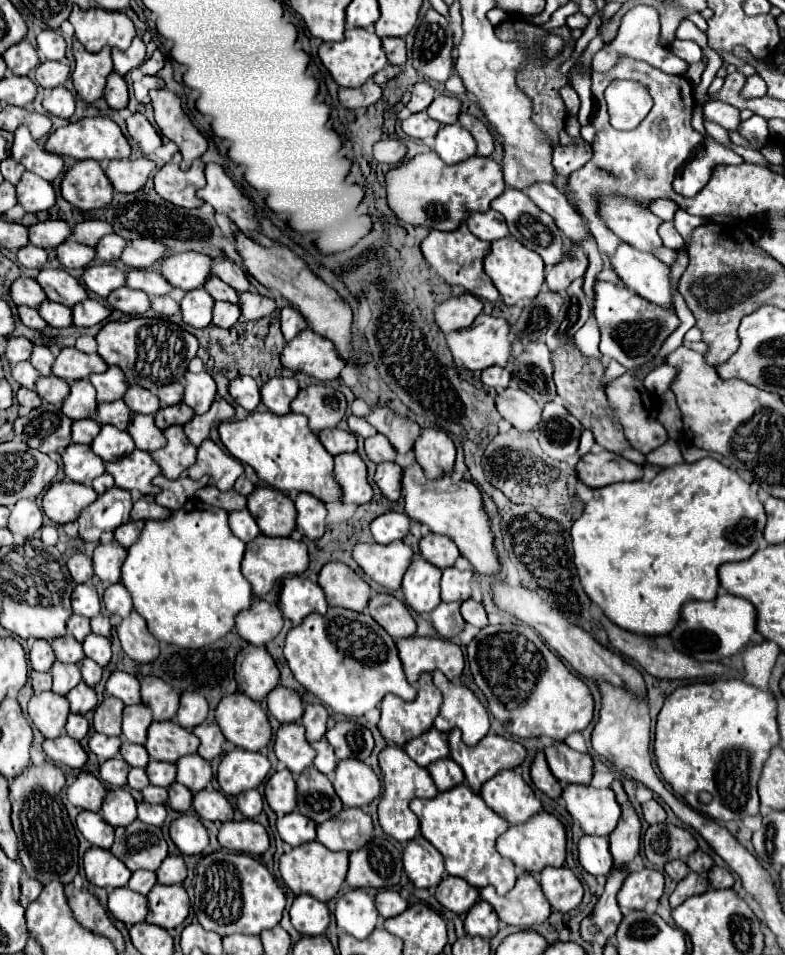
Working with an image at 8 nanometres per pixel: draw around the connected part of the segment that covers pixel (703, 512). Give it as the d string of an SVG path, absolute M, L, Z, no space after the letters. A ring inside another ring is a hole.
M703 458L689 466L691 468L679 468L679 466L665 468L651 482L637 480L637 482L621 482L603 488L595 488L593 498L589 502L585 502L585 510L583 510L581 518L571 528L575 566L577 566L585 594L591 600L595 600L595 604L605 612L605 616L613 624L617 624L625 630L631 630L637 634L669 634L669 630L675 628L675 622L679 620L679 610L685 602L713 600L717 596L717 588L719 588L717 568L725 562L739 562L739 560L751 558L759 548L759 540L763 540L763 528L765 528L765 520L767 520L765 510L763 510L763 504L757 502L757 492L753 492L745 480L735 470L723 466L721 462L717 462L713 458Z

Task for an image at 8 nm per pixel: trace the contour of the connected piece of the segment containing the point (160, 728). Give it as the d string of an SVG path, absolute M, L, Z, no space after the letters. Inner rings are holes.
M153 722L147 736L147 752L151 758L161 762L177 762L181 756L195 754L199 748L199 738L179 726L177 722Z

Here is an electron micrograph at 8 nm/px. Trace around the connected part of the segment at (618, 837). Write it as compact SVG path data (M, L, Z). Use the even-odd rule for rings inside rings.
M625 806L619 826L609 834L609 848L615 866L627 866L641 848L641 820L633 806Z

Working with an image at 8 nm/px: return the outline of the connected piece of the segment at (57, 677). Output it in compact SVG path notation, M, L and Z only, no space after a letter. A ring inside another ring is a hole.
M55 662L51 668L53 674L53 692L65 696L73 686L81 682L81 670L77 664L61 664Z

